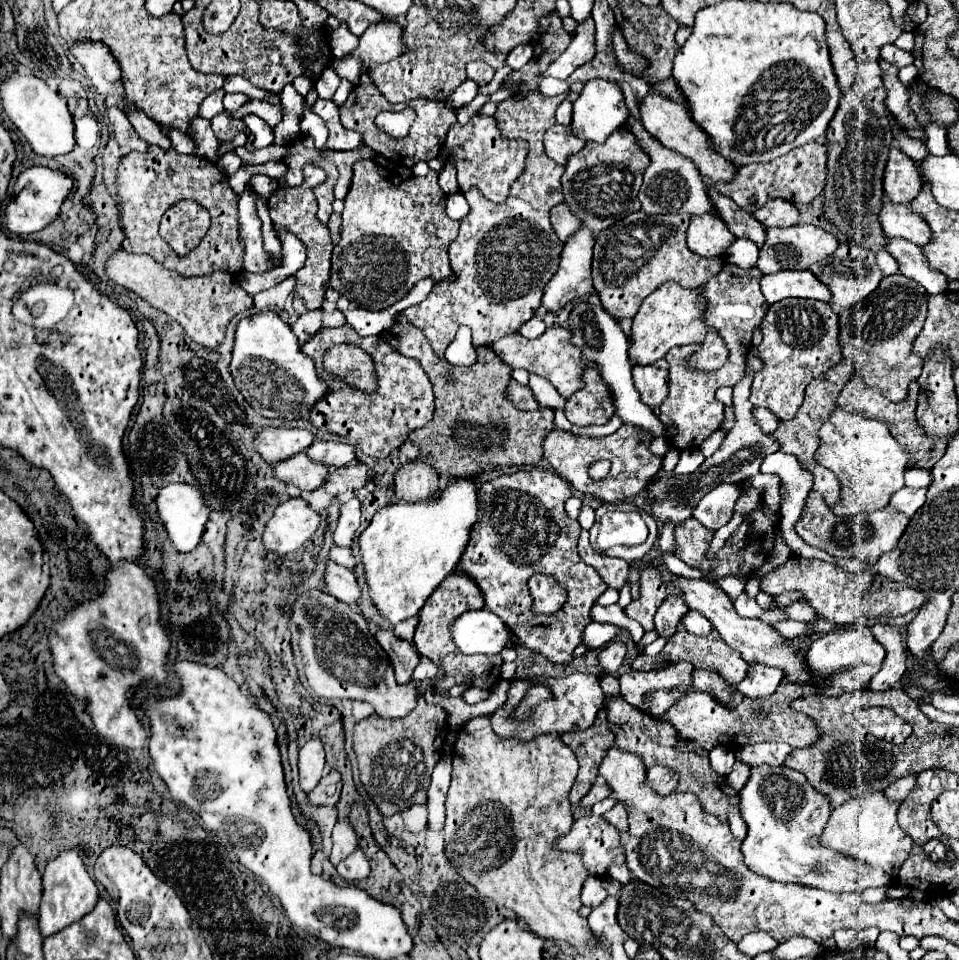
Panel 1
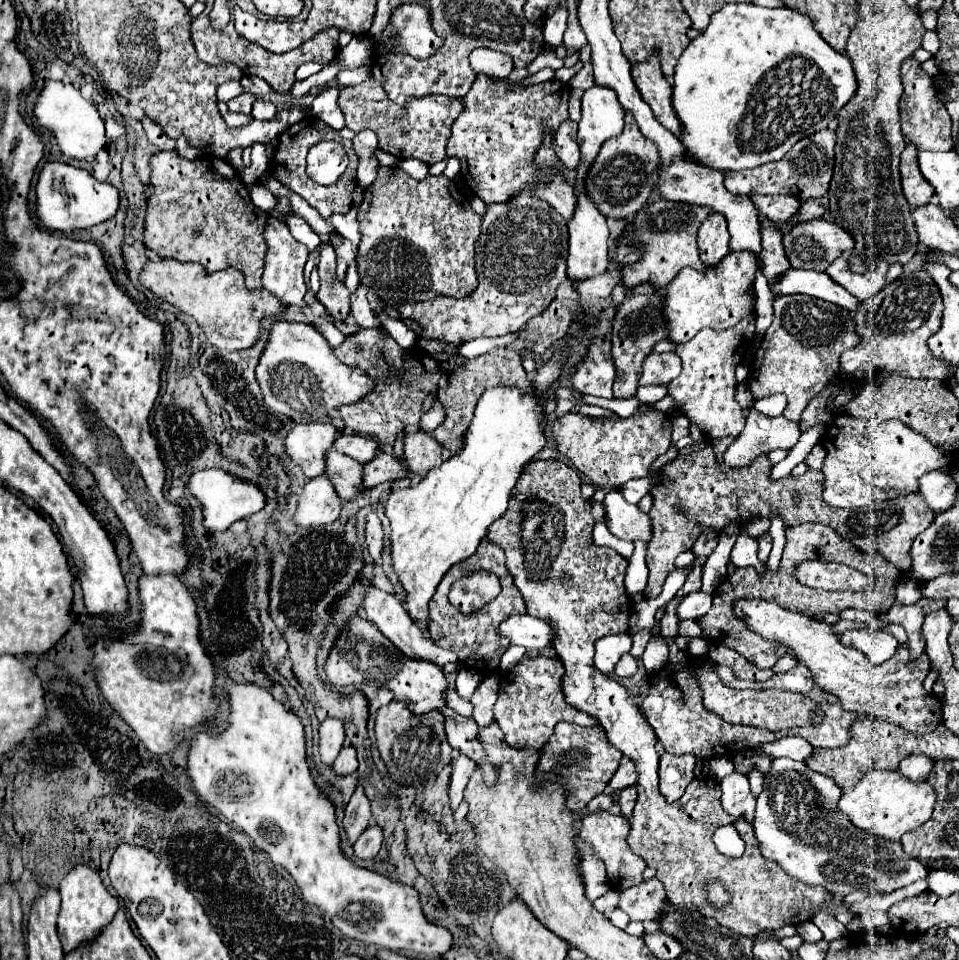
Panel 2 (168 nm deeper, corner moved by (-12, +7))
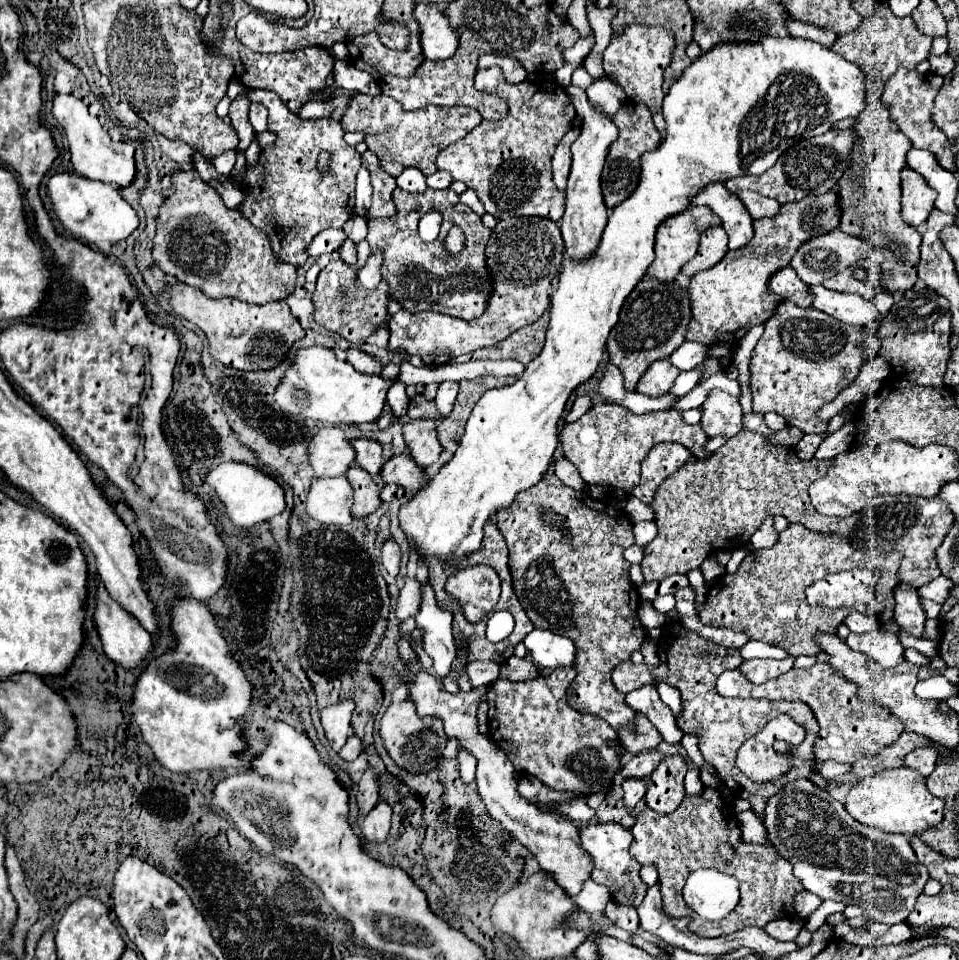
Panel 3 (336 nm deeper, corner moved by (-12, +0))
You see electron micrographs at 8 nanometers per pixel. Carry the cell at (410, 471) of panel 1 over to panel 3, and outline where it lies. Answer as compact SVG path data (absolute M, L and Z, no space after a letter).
M431 418L409 420L403 426L403 436L405 436L405 442L411 450L411 456L423 468L431 466L443 450L439 444L435 428L437 428L437 422Z

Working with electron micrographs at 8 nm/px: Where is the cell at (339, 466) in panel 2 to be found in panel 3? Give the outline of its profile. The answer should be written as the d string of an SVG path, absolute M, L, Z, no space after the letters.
M353 466L347 470L347 478L351 486L355 488L355 504L353 504L353 516L365 518L373 514L381 506L379 498L379 482L375 476L369 476L369 472Z

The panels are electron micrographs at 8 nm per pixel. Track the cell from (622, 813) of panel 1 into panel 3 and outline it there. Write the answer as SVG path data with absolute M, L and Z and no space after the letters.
M623 780L623 802L629 806L629 808L635 808L635 804L645 796L645 780Z

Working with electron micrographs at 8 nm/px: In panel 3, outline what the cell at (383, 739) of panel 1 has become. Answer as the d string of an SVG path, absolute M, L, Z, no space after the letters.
M411 698L403 700L401 704L391 704L387 712L381 718L381 738L389 752L389 756L397 762L397 766L409 770L409 772L429 772L439 766L441 752L445 748L447 736L443 732L443 720L441 718L421 718L415 712L415 704Z

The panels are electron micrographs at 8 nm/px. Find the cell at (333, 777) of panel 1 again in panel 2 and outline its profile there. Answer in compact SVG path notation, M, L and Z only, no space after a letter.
M347 747L341 749L339 757L337 757L335 763L333 763L333 771L335 771L339 777L347 777L347 775L351 775L355 769L357 769L355 749L353 749L353 747L349 747L349 749L347 749Z

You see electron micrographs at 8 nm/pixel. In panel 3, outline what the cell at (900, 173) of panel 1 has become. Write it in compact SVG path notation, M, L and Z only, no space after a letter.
M903 168L901 172L901 186L903 186L903 196L901 196L901 216L909 226L921 226L929 212L933 210L937 194L929 184L925 184L925 178L919 172L913 172L911 168Z

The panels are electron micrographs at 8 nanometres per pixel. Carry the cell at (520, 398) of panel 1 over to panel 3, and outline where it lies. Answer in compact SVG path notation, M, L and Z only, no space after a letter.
M581 396L581 398L577 398L575 404L573 404L573 408L571 408L571 412L567 414L567 422L575 422L575 420L579 420L591 406L593 406L593 402L591 402L589 396Z

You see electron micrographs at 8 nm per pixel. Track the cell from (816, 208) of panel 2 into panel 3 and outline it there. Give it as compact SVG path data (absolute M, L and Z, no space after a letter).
M833 190L821 196L805 196L805 200L783 204L777 216L753 220L755 236L745 248L727 252L719 264L709 270L701 270L691 278L689 292L693 320L689 324L687 340L707 346L725 342L725 338L739 340L755 324L765 324L781 302L781 296L773 296L773 292L767 290L769 278L789 266L793 252L797 252L805 240L839 228L839 220L841 208L837 208L837 192Z

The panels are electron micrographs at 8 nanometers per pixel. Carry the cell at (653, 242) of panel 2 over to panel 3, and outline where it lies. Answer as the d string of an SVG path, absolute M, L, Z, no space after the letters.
M691 206L689 210L667 218L659 230L657 230L657 240L655 240L655 260L649 266L647 274L651 278L657 280L673 280L685 262L689 262L695 254L697 254L697 246L699 246L699 236L703 230L707 230L709 226L717 226L721 224L721 218L717 218L709 208L705 206Z

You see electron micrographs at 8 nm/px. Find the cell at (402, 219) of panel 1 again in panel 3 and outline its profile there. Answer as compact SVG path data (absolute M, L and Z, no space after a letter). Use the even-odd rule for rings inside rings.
M397 188L393 192L393 200L397 206L397 216L369 220L367 240L371 244L371 250L383 248L383 280L399 298L399 304L407 312L433 310L463 320L479 318L485 312L485 304L489 300L493 284L489 270L485 268L485 244L491 236L491 230L485 230L481 216L477 216L469 206L459 202L459 196L453 190L427 188L421 194L411 194ZM429 210L439 210L443 214L443 225L433 244L421 242L417 232L419 218ZM453 224L461 226L467 240L465 250L457 256L449 256L443 246L443 240Z

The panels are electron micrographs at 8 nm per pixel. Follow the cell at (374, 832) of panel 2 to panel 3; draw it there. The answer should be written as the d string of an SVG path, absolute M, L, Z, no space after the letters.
M379 800L377 806L361 820L361 830L369 842L383 842L391 826L391 806L385 800Z

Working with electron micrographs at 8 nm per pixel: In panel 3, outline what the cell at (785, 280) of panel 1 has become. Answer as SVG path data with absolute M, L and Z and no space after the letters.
M813 286L811 294L815 296L813 306L845 324L867 326L877 316L877 308L873 302L863 300L857 294L841 294L827 290L823 286Z

